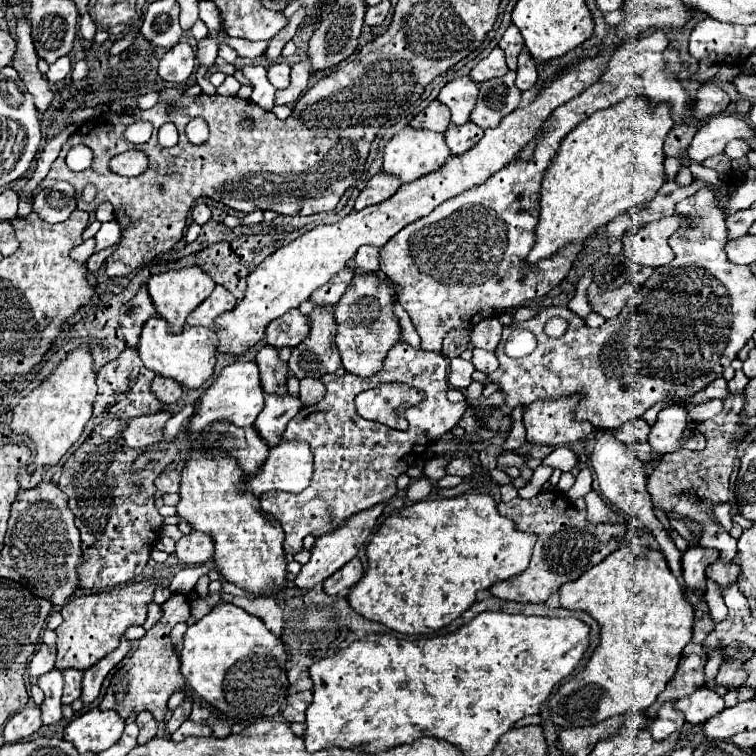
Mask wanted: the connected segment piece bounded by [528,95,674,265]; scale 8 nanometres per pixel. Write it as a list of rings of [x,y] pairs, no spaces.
[[[630,95],[608,109],[590,115],[576,125],[560,145],[558,157],[544,175],[540,191],[540,221],[536,225],[536,243],[528,255],[528,265],[554,255],[566,243],[584,243],[592,233],[604,227],[610,219],[632,209],[632,205],[648,205],[664,183],[664,139],[674,127],[670,107],[666,103],[650,109],[646,97]]]

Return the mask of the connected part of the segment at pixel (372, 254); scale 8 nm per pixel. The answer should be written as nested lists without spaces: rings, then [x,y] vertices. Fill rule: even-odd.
[[[364,245],[354,255],[354,261],[364,271],[378,271],[380,269],[380,247],[368,247],[368,245]]]

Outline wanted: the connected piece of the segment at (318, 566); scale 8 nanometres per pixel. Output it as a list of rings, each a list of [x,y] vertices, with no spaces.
[[[382,503],[382,505],[376,505],[376,507],[372,507],[372,509],[366,509],[366,511],[358,513],[358,515],[354,515],[354,517],[350,517],[350,521],[346,521],[346,525],[342,525],[342,527],[336,529],[334,533],[318,537],[318,539],[316,539],[316,545],[314,545],[314,549],[312,549],[312,557],[310,557],[310,561],[302,567],[302,571],[296,575],[294,585],[296,585],[300,591],[310,591],[316,583],[326,581],[326,579],[328,579],[332,573],[336,573],[342,565],[346,565],[350,559],[354,559],[356,553],[360,551],[360,547],[368,541],[368,537],[370,537],[372,529],[374,529],[376,519],[380,517],[382,509],[384,509],[384,503]]]

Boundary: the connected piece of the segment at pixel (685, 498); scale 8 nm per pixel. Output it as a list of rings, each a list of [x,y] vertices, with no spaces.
[[[730,395],[724,401],[724,411],[718,413],[718,417],[712,417],[710,421],[704,421],[702,425],[690,425],[686,429],[682,441],[686,441],[686,437],[690,437],[690,433],[694,433],[694,429],[698,429],[706,437],[706,449],[684,451],[680,447],[680,451],[666,453],[666,457],[662,457],[658,461],[656,469],[648,477],[648,493],[654,501],[654,505],[660,507],[662,511],[676,511],[680,515],[690,517],[692,521],[698,521],[702,525],[702,535],[698,539],[698,545],[708,547],[708,549],[716,549],[720,553],[720,557],[718,557],[720,561],[734,559],[736,539],[730,537],[730,533],[722,525],[714,523],[710,519],[710,515],[714,515],[712,507],[716,503],[728,501],[732,463],[734,463],[736,453],[738,453],[738,449],[734,449],[732,441],[734,441],[734,433],[738,433],[738,413],[742,413],[744,403],[746,403],[744,395]]]

